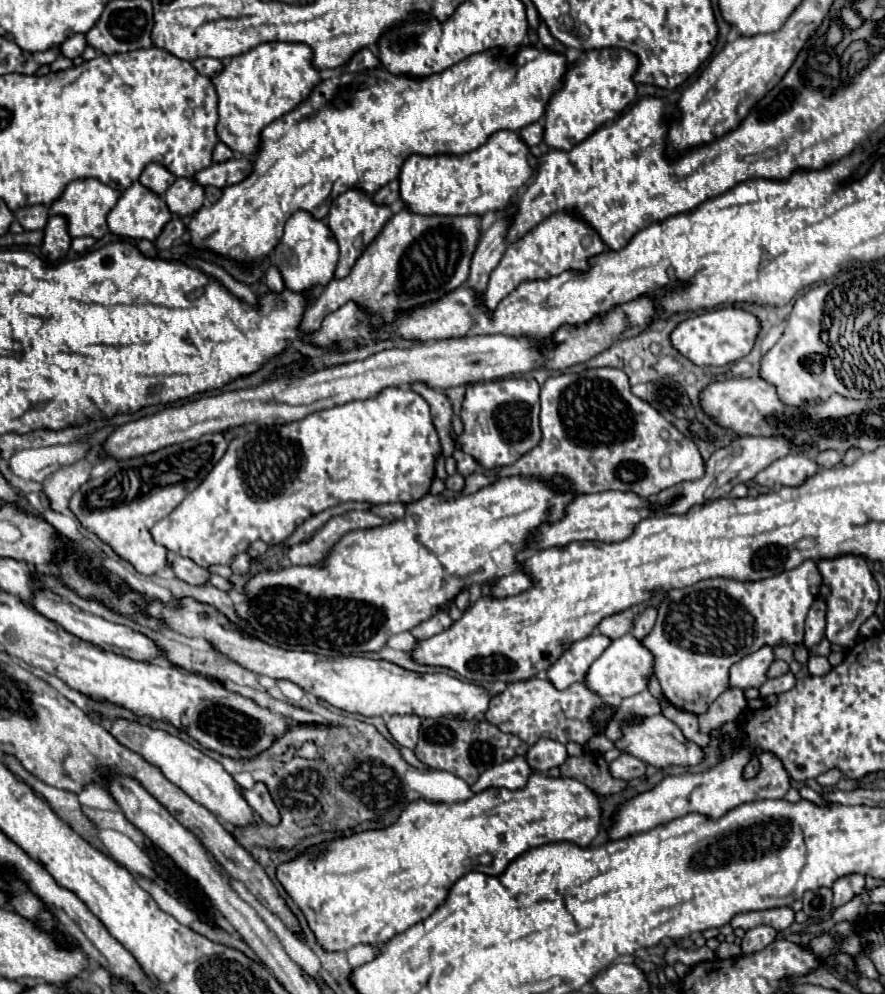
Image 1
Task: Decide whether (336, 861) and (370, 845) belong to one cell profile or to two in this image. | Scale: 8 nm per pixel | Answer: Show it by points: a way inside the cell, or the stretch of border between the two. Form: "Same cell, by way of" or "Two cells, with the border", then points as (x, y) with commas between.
Same cell, by way of (350, 863)

